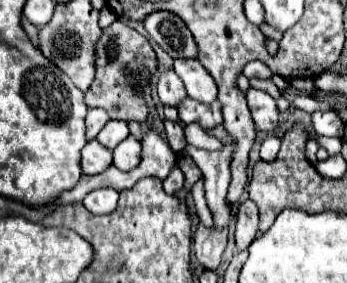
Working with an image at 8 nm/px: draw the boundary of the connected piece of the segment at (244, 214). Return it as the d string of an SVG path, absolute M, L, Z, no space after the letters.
M251 200L239 204L237 226L235 226L235 244L239 252L247 250L247 246L257 238L257 224L259 224L257 206Z

